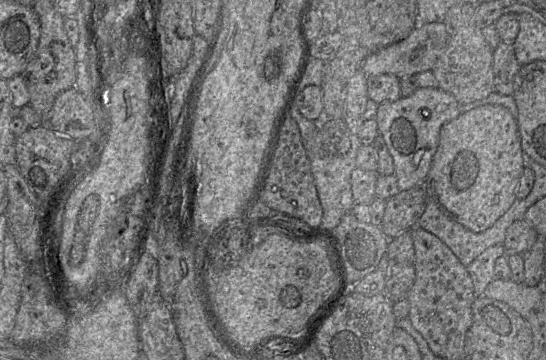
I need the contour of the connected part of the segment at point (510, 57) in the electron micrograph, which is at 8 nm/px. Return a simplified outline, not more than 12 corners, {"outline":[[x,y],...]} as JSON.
{"outline":[[512,42],[493,50],[494,91],[513,96],[519,64]]}

